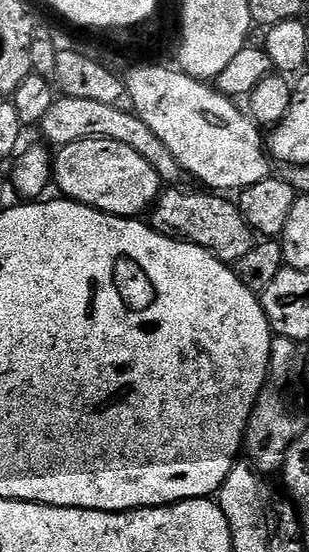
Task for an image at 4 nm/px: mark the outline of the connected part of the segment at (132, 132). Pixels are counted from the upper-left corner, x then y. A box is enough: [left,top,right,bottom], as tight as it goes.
[41,96,185,182]

